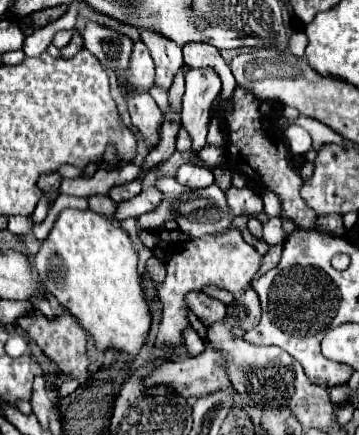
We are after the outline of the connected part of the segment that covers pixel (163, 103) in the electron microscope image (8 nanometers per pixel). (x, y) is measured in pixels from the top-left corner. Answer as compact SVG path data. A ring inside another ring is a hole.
M153 86L149 94L151 94L153 98L155 98L157 106L159 106L159 108L163 110L163 114L167 116L167 114L169 114L169 104L167 104L167 92L165 92L165 90L157 90L157 86Z

